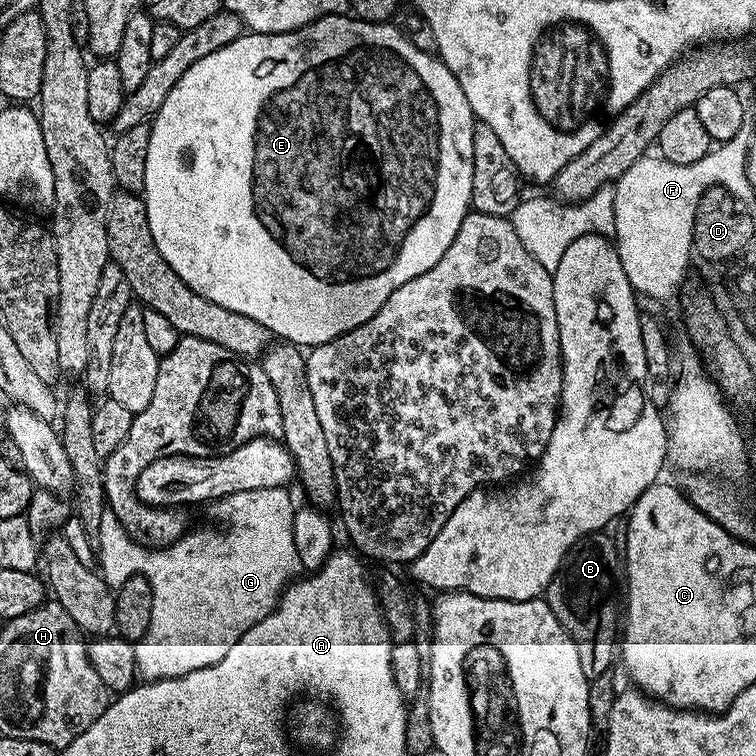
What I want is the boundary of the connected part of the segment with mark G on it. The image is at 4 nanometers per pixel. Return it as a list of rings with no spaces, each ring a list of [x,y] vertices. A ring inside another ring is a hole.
[[[267,488],[266,490],[242,490],[242,494],[230,494],[226,498],[215,501],[214,504],[217,514],[228,519],[228,528],[222,529],[221,532],[216,528],[200,528],[197,532],[188,530],[180,539],[166,545],[165,548],[145,548],[137,540],[132,540],[130,534],[126,534],[122,522],[118,522],[116,515],[111,510],[105,510],[102,514],[101,534],[98,538],[98,544],[100,543],[104,547],[101,550],[99,544],[98,571],[100,575],[103,576],[108,587],[113,590],[120,588],[122,582],[126,582],[124,576],[144,576],[150,582],[150,590],[154,594],[154,610],[150,614],[150,630],[146,630],[142,639],[135,641],[134,644],[137,670],[145,681],[169,680],[170,678],[185,676],[194,670],[213,668],[215,664],[222,662],[222,658],[226,658],[226,654],[230,654],[230,646],[234,646],[234,642],[238,642],[238,638],[242,638],[242,634],[246,634],[246,630],[250,630],[250,626],[262,622],[262,618],[266,618],[275,610],[276,605],[280,602],[280,595],[284,593],[284,589],[289,584],[293,583],[294,577],[301,571],[300,559],[294,550],[294,514],[297,505],[292,504],[290,493],[291,491],[288,488]]]

